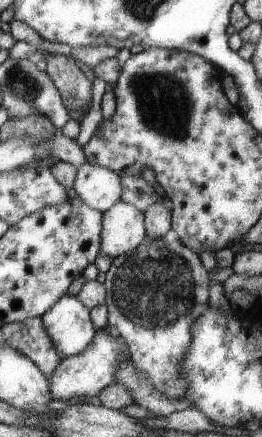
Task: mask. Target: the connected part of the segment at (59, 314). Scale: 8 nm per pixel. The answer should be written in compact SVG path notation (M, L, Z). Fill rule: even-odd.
M68 292L57 300L55 304L45 312L44 324L48 328L48 332L52 336L52 340L56 342L57 349L67 356L76 355L77 352L87 350L96 336L97 328L93 324L91 310L79 297L70 295Z

